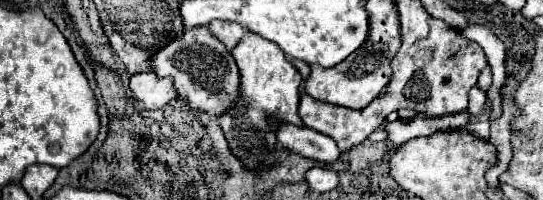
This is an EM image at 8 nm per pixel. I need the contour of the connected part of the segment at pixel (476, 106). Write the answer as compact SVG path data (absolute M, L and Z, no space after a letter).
M473 86L473 88L469 90L469 106L467 106L469 114L471 114L471 116L479 116L479 114L483 114L485 104L487 104L487 96L485 96L485 92L483 92L479 86Z

